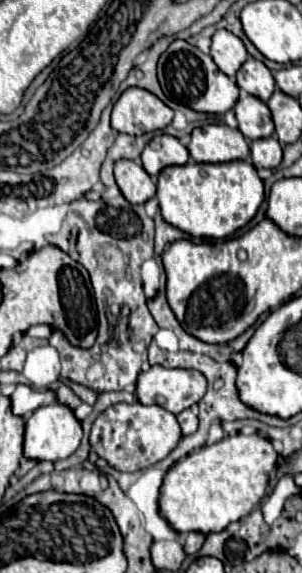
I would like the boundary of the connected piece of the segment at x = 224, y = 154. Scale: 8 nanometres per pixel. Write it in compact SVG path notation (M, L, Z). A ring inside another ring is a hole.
M205 124L191 132L187 146L195 162L227 162L245 160L249 156L249 140L227 124Z

